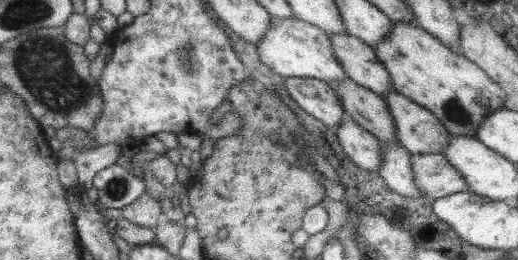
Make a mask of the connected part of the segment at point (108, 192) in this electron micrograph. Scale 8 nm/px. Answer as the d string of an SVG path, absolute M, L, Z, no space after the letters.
M116 163L99 170L92 178L92 185L97 190L99 204L106 208L122 209L146 192L143 179Z

